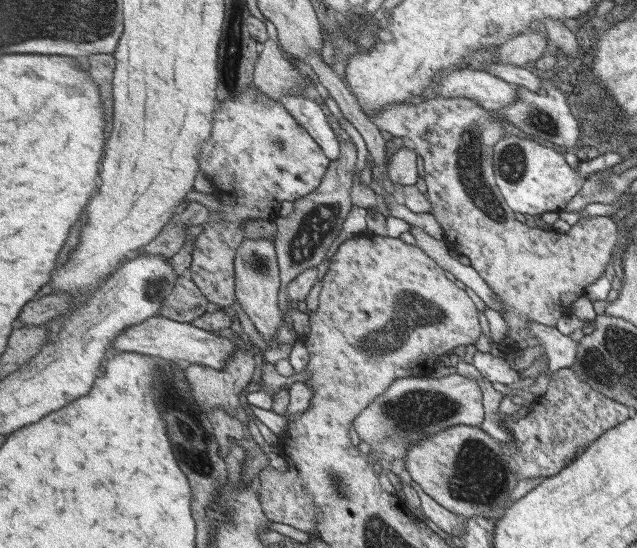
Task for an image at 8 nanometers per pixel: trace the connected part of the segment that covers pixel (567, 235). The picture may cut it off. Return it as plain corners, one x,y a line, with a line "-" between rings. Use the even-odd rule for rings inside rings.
442,96
433,97
424,100
418,104
411,104
410,102
394,103
393,105
386,105
384,109
380,109
380,113
374,113
370,115
369,121
376,126
380,131
385,130
389,132
393,137
406,136
414,143
415,154
422,159
422,168
424,168
424,177
426,185
426,195
427,201
431,204
431,210
429,213
435,218
436,222
440,224
447,247
450,251
455,251
456,253
462,254
470,261
470,266
480,275
480,278
498,295
498,299
501,301
500,314
508,326
508,330
505,334
506,337
510,337
510,342
512,342
511,349
515,348
515,345
519,340
534,337
532,334
528,333
528,328
526,328
526,321
534,321
538,324
543,324
546,326
554,327
554,318
558,318
560,314
566,314
568,306
580,295
585,296
584,287
586,285
594,282
594,280
600,277
602,270
604,270
604,264
610,260
610,250
614,246
614,240
616,240
616,226
614,222
610,220
607,216
586,216
580,217
578,221
570,226
568,231
563,233
558,233
555,231
546,231
538,229
537,227
528,228
525,224
520,224
519,221
514,220
514,214
510,210
507,203
504,202
503,196
500,194
494,180
492,173
492,145
497,143
502,136
502,126
500,126
500,118
498,116
490,116
490,112
484,112
484,108
480,107
479,104
472,101
471,99
466,99
465,97
448,97
442,98
-
560,296
564,302
568,302
568,306
560,306

